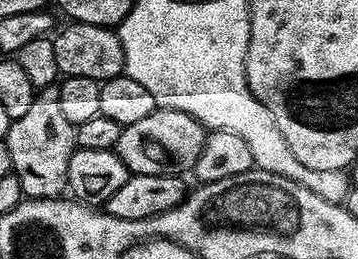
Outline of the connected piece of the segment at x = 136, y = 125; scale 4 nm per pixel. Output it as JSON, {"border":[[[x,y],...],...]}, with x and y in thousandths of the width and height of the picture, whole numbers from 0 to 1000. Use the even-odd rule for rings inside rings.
{"border":[[[444,413],[391,467],[349,479],[316,579],[369,676],[506,680],[508,660],[528,664],[547,637],[578,517],[578,494],[547,452]]]}

